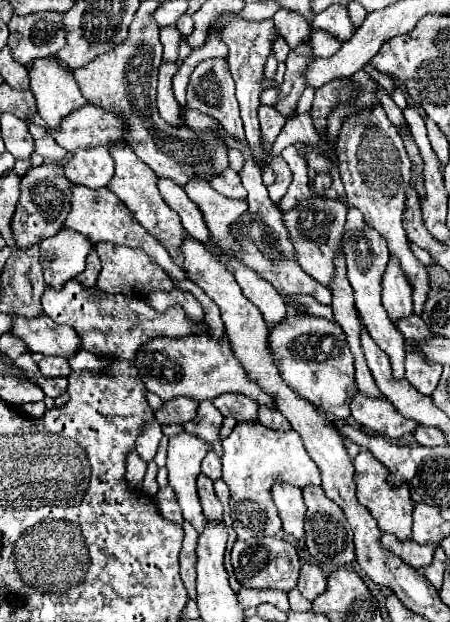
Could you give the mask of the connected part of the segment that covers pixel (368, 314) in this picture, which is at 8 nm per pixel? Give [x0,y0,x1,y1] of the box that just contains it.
[342,208,404,378]

